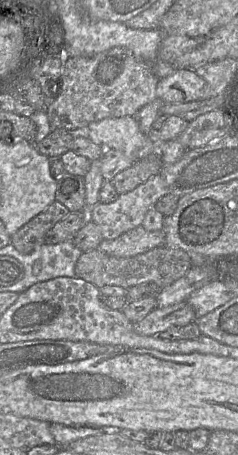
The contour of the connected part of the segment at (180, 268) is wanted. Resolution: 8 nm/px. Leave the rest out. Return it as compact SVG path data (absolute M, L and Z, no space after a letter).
M166 245L127 258L110 256L97 248L81 254L75 266L74 278L80 278L97 288L113 285L127 290L145 283L154 283L165 288L186 275L192 266L194 259L190 253Z

